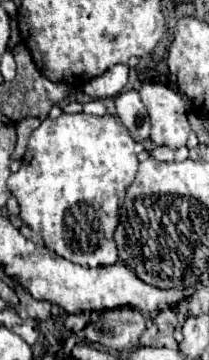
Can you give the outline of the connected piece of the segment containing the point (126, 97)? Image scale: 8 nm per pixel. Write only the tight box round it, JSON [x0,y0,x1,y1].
[116,91,150,141]

